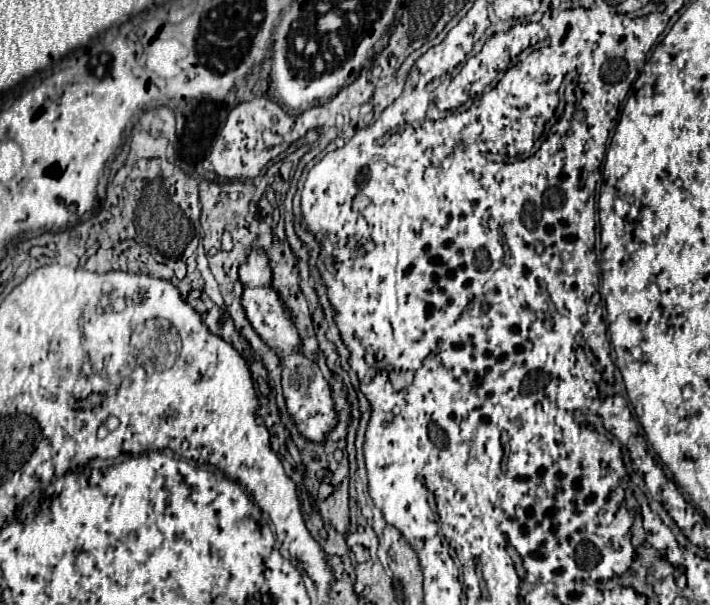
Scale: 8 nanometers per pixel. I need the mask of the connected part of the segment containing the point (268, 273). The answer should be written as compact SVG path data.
M249 254L243 262L243 310L253 330L281 358L282 390L287 398L287 410L295 418L299 432L313 442L321 442L325 432L329 432L329 428L337 424L331 386L325 382L319 366L301 354L299 332L289 314L289 308L285 306L283 296L273 288L273 268L265 254Z

